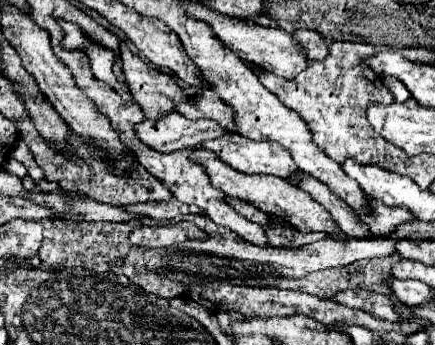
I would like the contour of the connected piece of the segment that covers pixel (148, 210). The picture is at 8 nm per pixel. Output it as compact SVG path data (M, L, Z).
M171 198L169 202L147 202L147 204L135 204L135 208L131 208L131 212L135 212L135 214L143 214L143 216L149 216L149 218L155 218L155 220L173 220L173 218L177 218L177 216L181 216L181 214L201 214L201 216L205 216L205 214L201 212L201 208L181 204L181 202L175 200L175 198Z

